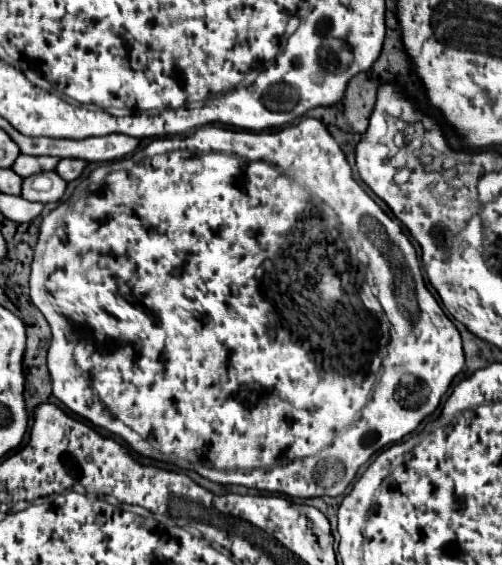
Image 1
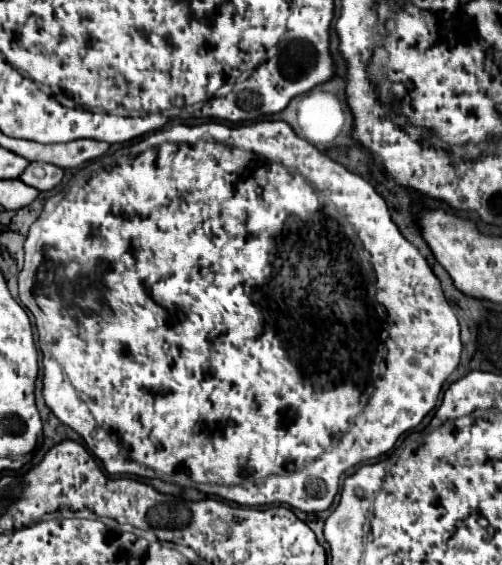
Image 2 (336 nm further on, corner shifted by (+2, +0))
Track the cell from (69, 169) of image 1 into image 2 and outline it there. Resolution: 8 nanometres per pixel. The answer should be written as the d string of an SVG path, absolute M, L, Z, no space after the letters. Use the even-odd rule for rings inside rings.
M31 163L31 165L23 171L21 179L23 179L27 185L33 185L33 187L39 189L39 191L49 191L49 189L53 189L55 185L61 183L63 175L65 175L63 169L53 167L53 165L49 165L49 163Z

